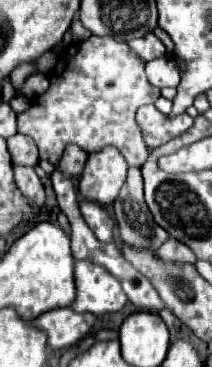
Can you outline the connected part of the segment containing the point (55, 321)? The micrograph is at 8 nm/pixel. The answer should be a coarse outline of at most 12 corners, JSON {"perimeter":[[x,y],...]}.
{"perimeter":[[51,309],[37,319],[51,349],[77,345],[95,325],[93,313]]}

